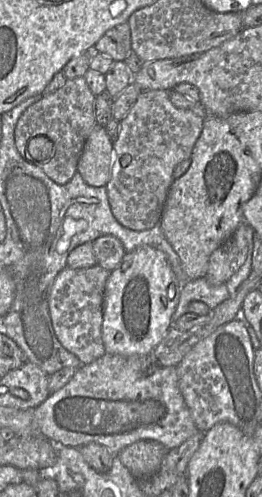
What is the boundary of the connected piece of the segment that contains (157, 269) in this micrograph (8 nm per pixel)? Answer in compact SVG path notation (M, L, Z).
M147 245L127 252L105 286L102 333L106 353L151 353L172 327L180 296L181 285L164 252Z

